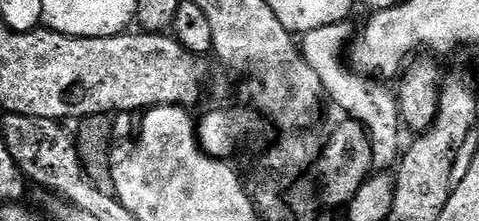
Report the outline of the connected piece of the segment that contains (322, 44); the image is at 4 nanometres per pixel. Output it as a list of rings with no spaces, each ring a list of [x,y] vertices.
[[[344,19],[338,24],[330,24],[325,28],[314,29],[313,32],[308,32],[301,37],[300,47],[303,59],[306,60],[306,64],[309,64],[310,68],[317,73],[319,84],[321,89],[325,92],[325,95],[344,112],[349,119],[355,122],[361,123],[368,135],[370,136],[371,144],[371,158],[372,166],[375,171],[384,172],[391,169],[399,159],[402,152],[402,145],[400,146],[400,130],[402,123],[400,121],[400,110],[397,108],[397,102],[395,93],[389,88],[389,90],[382,86],[381,81],[374,79],[373,77],[364,75],[359,71],[346,68],[342,58],[342,50],[355,39],[356,27],[349,19]]]

